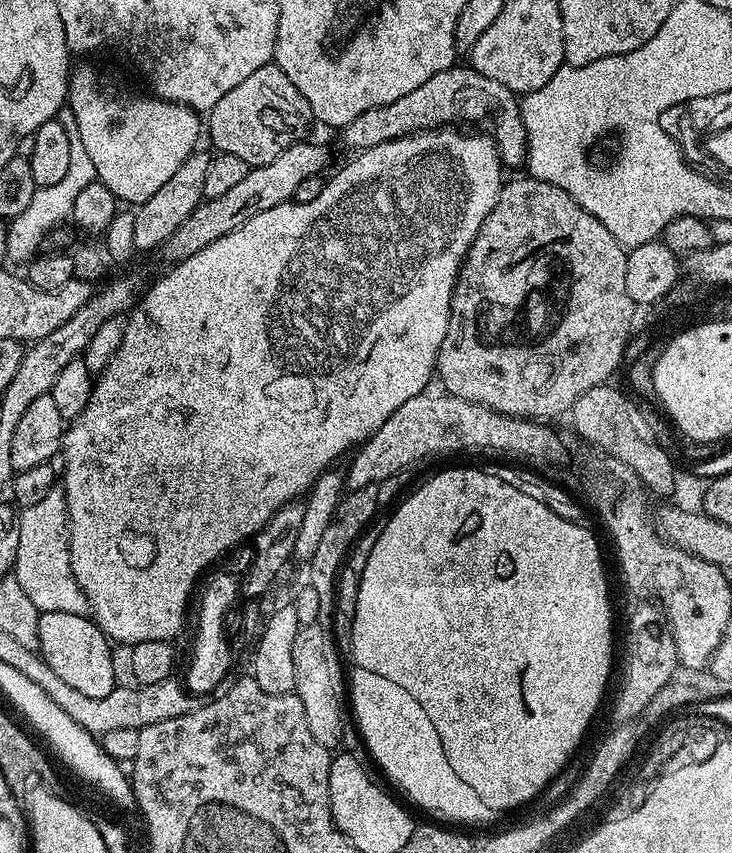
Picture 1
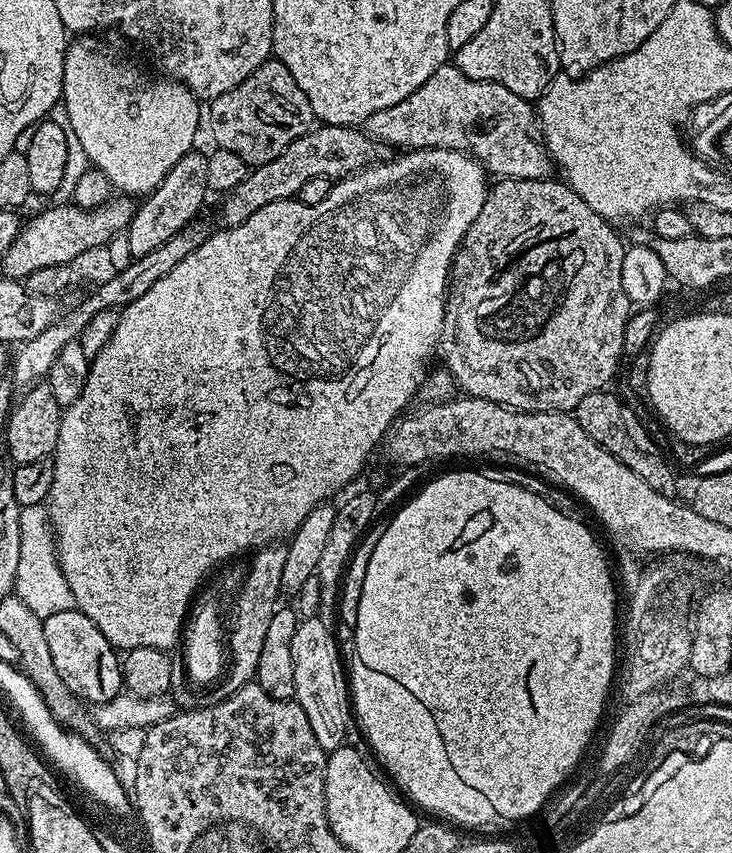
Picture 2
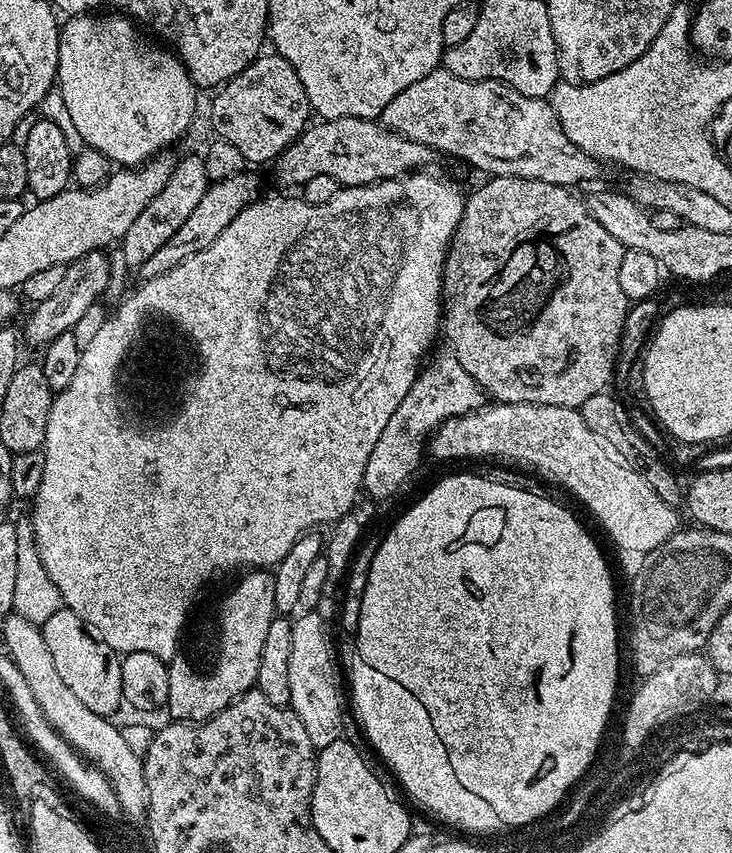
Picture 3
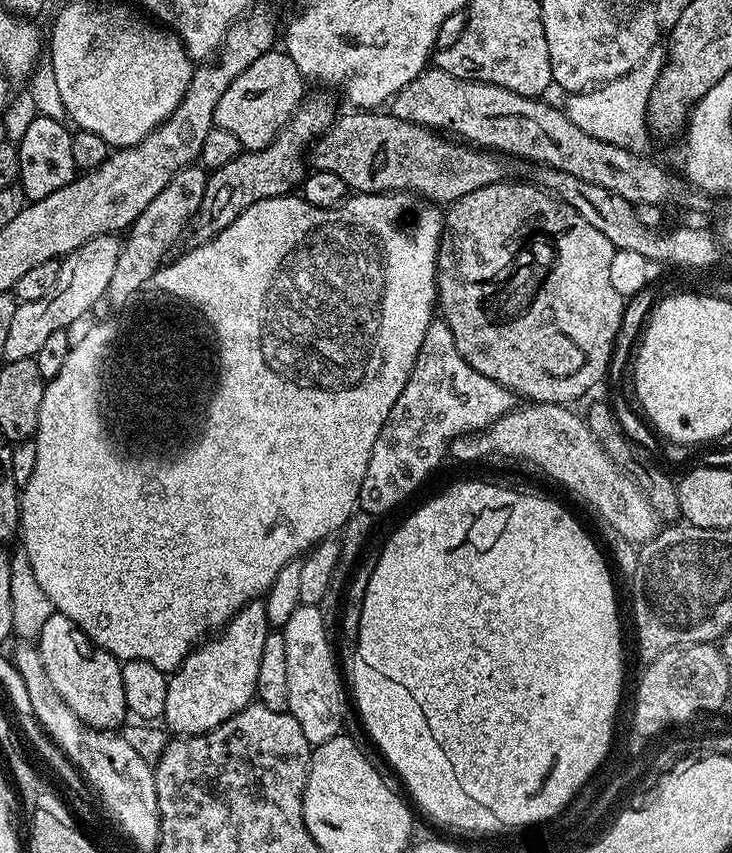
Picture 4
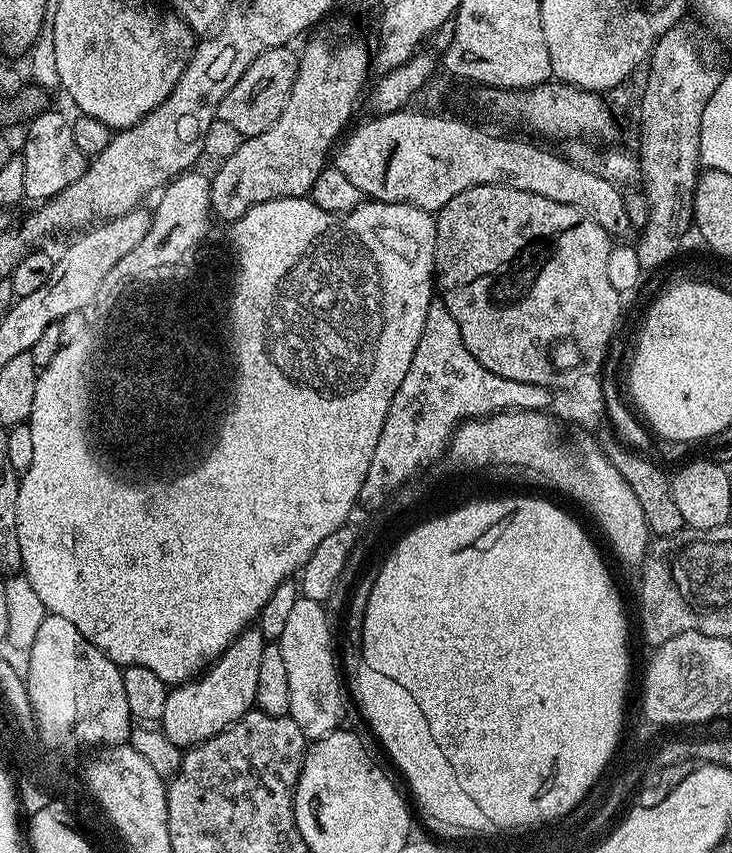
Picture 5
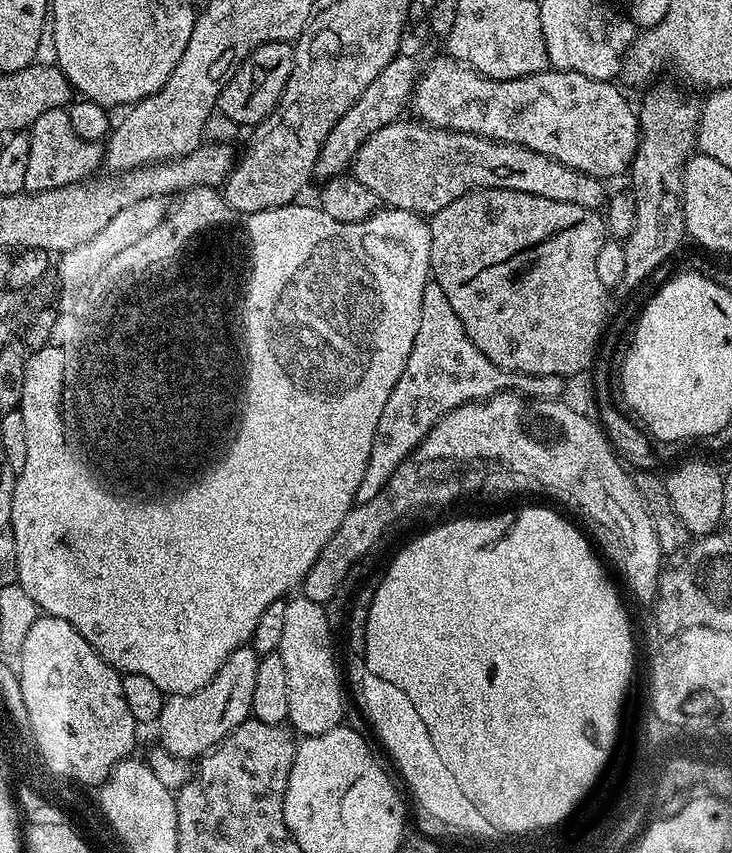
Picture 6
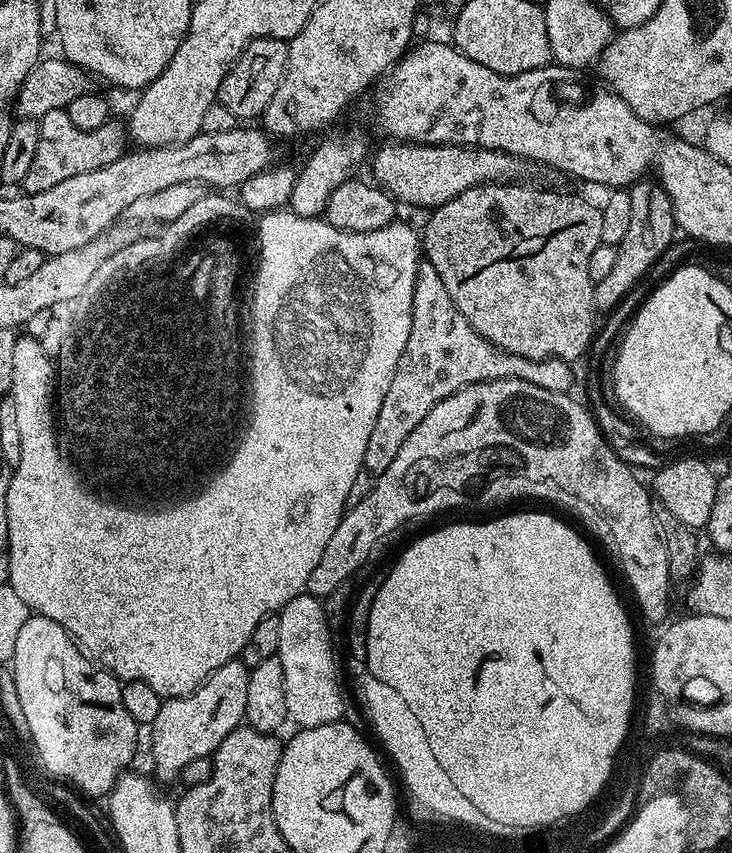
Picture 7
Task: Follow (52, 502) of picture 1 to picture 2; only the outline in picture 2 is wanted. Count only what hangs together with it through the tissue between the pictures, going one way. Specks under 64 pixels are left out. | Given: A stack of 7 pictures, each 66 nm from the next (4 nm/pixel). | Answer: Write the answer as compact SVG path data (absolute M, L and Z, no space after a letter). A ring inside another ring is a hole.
M26 506L20 509L18 531L22 537L18 574L14 594L34 610L34 614L46 617L50 614L62 614L73 611L70 586L60 569L56 558L56 546L51 527L46 519L45 509L41 506Z

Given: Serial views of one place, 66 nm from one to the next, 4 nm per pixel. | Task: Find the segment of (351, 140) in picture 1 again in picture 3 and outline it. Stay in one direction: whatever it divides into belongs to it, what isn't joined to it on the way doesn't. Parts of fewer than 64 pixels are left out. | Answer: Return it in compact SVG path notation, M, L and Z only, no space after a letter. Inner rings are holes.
M442 66L426 74L426 78L418 78L414 86L406 86L406 90L398 94L398 98L390 98L390 102L386 102L386 106L380 111L378 120L399 136L422 144L432 149L433 153L445 152L456 160L465 160L470 167L488 172L484 174L489 177L517 176L572 188L579 180L594 179L602 168L601 161L595 160L566 138L556 112L547 99L518 94L518 90L497 80L458 78Z

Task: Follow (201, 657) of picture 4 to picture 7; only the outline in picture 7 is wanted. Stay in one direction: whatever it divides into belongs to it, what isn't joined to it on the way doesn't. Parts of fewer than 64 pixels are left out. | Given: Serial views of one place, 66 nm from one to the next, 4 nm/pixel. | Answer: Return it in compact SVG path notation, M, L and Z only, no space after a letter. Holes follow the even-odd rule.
M243 659L231 660L222 665L196 692L188 696L174 696L161 703L158 718L154 718L150 726L157 781L175 781L190 762L211 756L233 730L241 727L246 710L249 671L249 665Z

